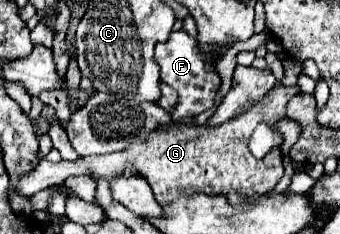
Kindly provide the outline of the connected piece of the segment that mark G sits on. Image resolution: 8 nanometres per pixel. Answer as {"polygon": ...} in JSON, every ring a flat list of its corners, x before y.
{"polygon":[[273,88,261,102,257,102,249,112,243,116,209,128,209,126,195,126,191,118,183,122,175,122,167,130,155,130,149,134,149,140,141,140,131,144,123,152,103,154,103,156,79,156,77,160,61,160,61,162,49,162,41,160,39,166,23,176,19,180,17,192,25,196,33,196,41,190,47,190,51,186,61,186,69,176,95,176,105,180,115,180,115,176,143,176,149,180,149,186,153,188,155,200,161,206,167,206,171,200,177,200,179,196,193,196,195,192,207,192,207,196,227,196,231,204,241,204,241,200,247,200,247,196,263,196,263,192,269,192,283,176,283,154,281,146,271,148,271,152,259,160,251,156,247,144,249,136,255,130,257,124,267,124,269,128,275,128,275,132,281,136,277,124,285,118,287,102,291,96,295,96,299,88]]}

